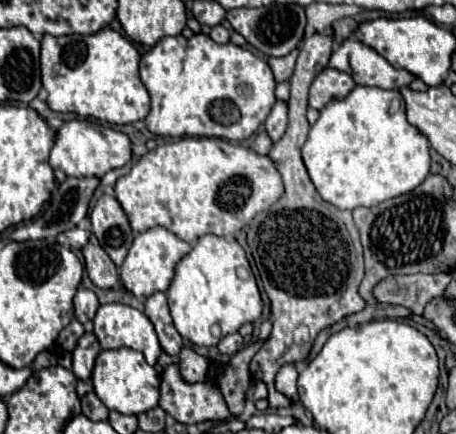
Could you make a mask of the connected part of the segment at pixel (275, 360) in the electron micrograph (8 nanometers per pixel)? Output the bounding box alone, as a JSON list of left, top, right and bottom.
[247,27,357,407]

